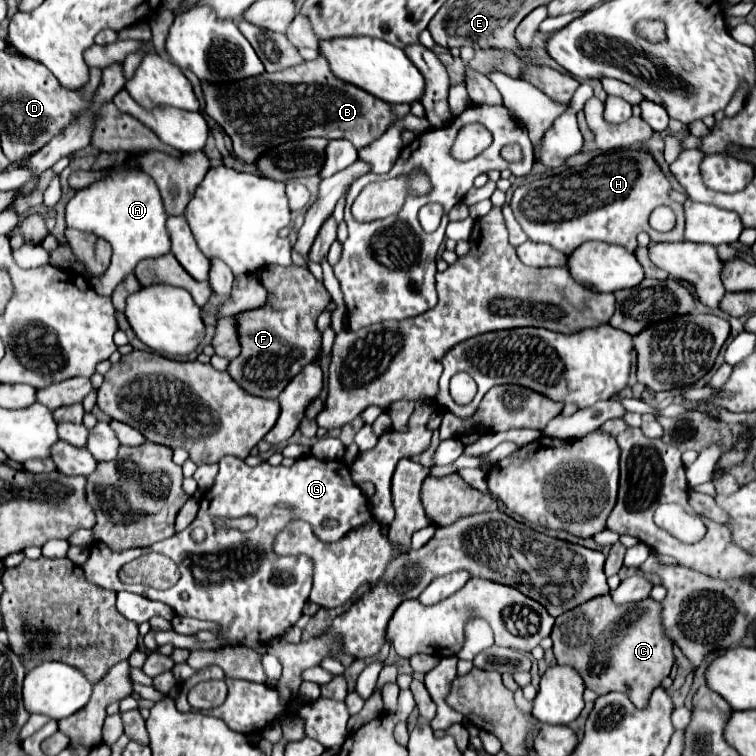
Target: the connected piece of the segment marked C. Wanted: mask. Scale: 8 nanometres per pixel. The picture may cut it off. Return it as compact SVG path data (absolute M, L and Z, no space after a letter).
M611 594L587 600L555 618L551 640L557 664L573 666L589 690L599 696L623 692L637 708L647 706L651 692L675 664L673 644L663 634L661 602L653 598L635 604L615 604Z

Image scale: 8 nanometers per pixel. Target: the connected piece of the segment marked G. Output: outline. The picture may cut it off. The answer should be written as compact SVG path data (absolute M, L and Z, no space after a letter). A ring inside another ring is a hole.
M225 456L219 462L219 474L215 478L215 490L211 486L209 492L203 494L203 498L199 500L199 512L197 518L193 520L193 524L189 528L185 528L183 532L175 532L171 538L161 540L153 546L149 546L147 550L125 550L125 552L113 552L109 550L105 544L95 542L89 550L89 558L83 564L85 576L87 580L91 580L93 584L99 584L101 588L109 588L113 592L121 592L121 590L129 590L135 594L141 594L149 600L159 600L167 606L173 608L173 612L177 616L189 616L189 618L197 618L197 620L209 620L215 622L219 626L217 636L229 644L235 646L239 642L261 642L261 644L269 644L275 638L281 638L291 626L295 626L295 622L301 618L303 614L303 606L309 600L309 592L311 592L311 584L313 584L313 560L305 554L301 554L299 558L281 558L273 552L273 542L279 530L283 530L291 520L295 520L295 516L299 520L307 520L313 528L313 534L321 540L321 542L337 542L339 538L343 538L349 530L365 524L371 518L371 510L367 504L365 494L361 492L361 488L351 480L349 474L349 466L343 462L325 462L325 460L317 460L313 456L295 460L293 466L271 466L269 462L261 462L257 466L247 466L241 458L235 456ZM281 504L289 504L293 506L291 510L283 508ZM245 514L255 514L257 516L257 528L249 530L249 532L239 532L233 528L215 528L213 520L215 518L241 518ZM325 518L335 518L339 522L337 528L327 530L323 528L323 520ZM195 528L203 528L205 530L205 540L203 542L195 542L191 538L191 530ZM143 552L161 552L165 556L173 556L173 562L177 562L179 570L181 570L181 580L169 588L169 590L155 590L155 588L147 588L147 586L125 586L117 572L123 564L131 562L133 558L141 556ZM181 592L187 592L189 598L181 600Z

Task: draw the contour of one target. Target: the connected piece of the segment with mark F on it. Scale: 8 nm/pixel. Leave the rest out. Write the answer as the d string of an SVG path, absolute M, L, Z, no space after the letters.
M271 264L261 272L261 284L267 290L267 304L255 310L247 310L235 316L237 334L239 334L239 346L241 352L235 360L229 362L227 372L229 376L249 394L259 398L277 398L283 388L291 382L295 374L309 362L313 362L321 352L321 332L317 330L317 316L325 310L329 304L329 292L325 290L323 282L319 282L305 266L277 266Z

